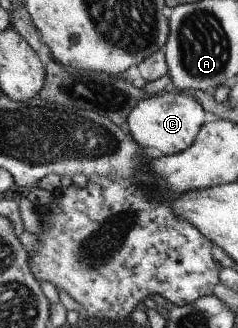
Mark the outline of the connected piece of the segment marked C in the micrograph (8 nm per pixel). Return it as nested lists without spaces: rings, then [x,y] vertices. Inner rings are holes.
[[[157,93],[155,97],[143,99],[135,105],[133,111],[129,112],[125,130],[137,141],[137,145],[158,149],[163,155],[175,155],[195,141],[199,129],[205,123],[205,112],[199,101],[189,94]]]

